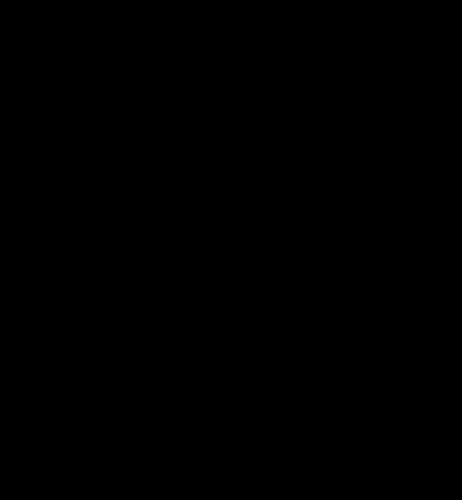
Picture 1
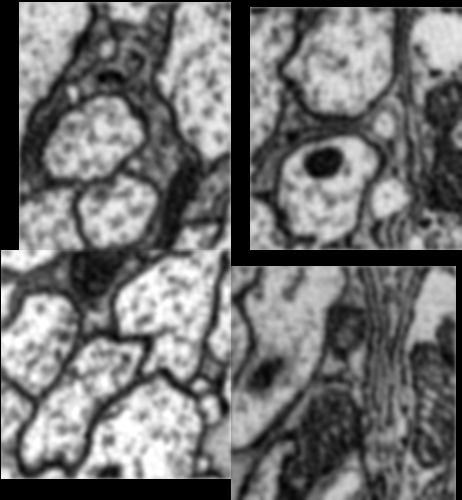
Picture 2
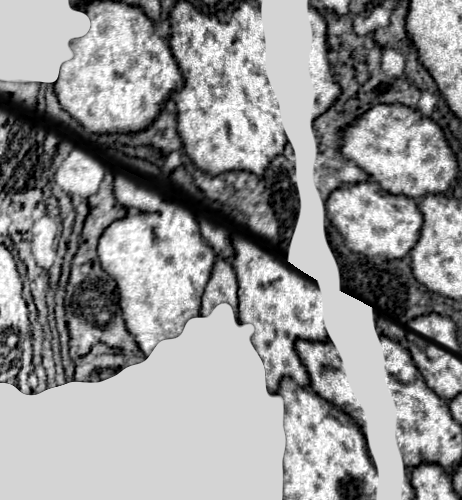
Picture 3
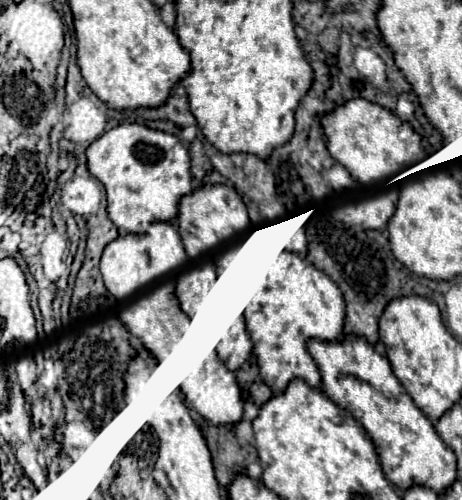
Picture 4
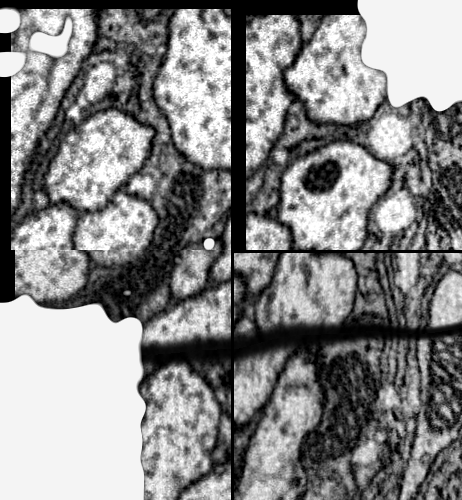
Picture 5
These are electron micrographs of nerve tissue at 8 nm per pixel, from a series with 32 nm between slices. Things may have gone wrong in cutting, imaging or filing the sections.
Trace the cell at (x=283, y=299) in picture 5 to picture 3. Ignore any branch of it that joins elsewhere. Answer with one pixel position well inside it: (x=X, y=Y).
(x=164, y=270)

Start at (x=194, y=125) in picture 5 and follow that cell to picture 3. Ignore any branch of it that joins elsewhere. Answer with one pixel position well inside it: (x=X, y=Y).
(x=236, y=92)

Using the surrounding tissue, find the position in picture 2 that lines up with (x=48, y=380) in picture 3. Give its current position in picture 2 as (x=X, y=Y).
(x=390, y=402)

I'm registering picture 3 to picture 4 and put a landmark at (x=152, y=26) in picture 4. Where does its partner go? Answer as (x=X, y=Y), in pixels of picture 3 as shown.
(x=143, y=34)

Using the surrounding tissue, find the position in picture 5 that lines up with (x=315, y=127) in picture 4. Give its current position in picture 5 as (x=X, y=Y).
(x=152, y=142)

